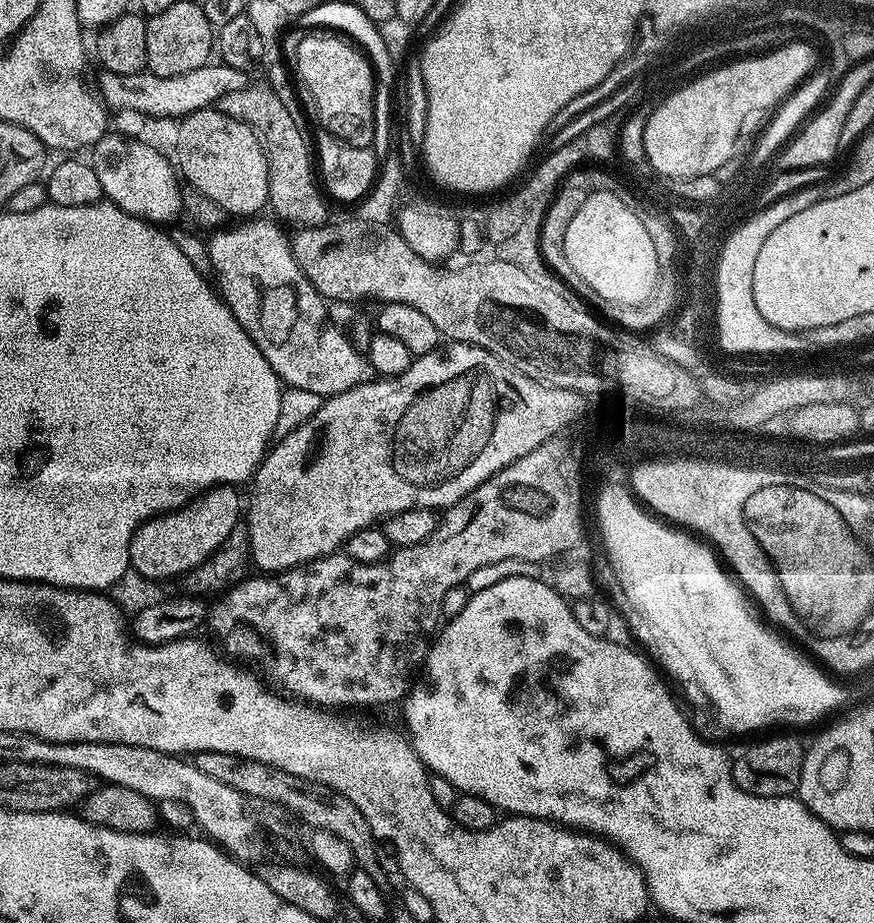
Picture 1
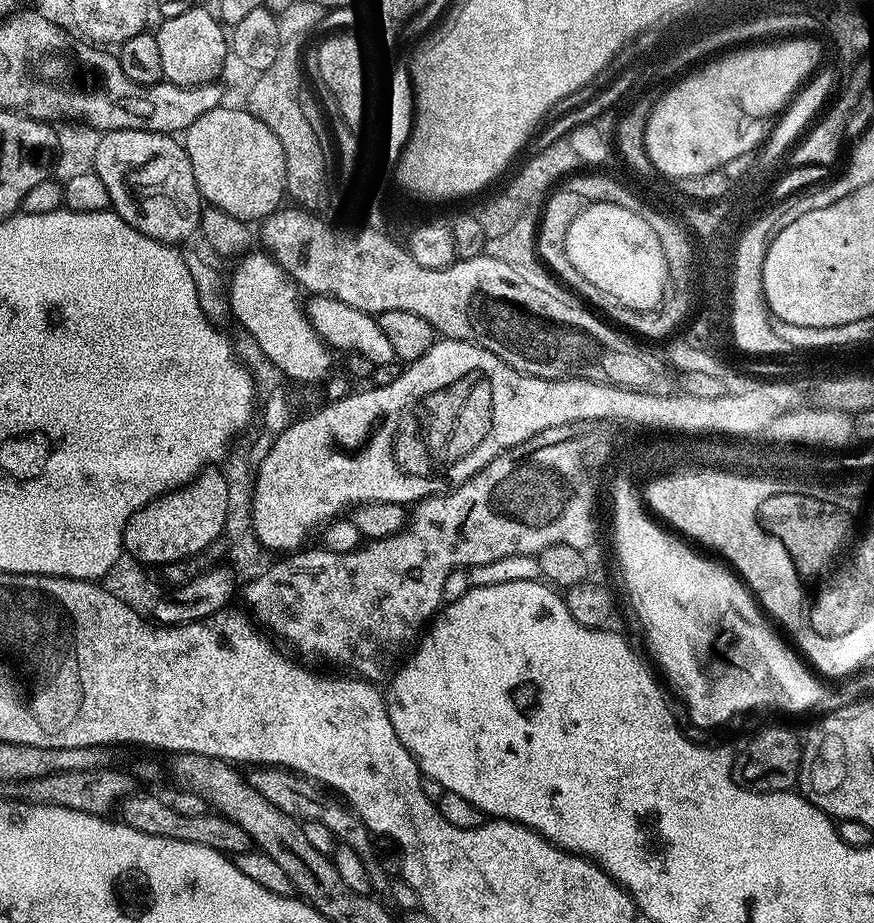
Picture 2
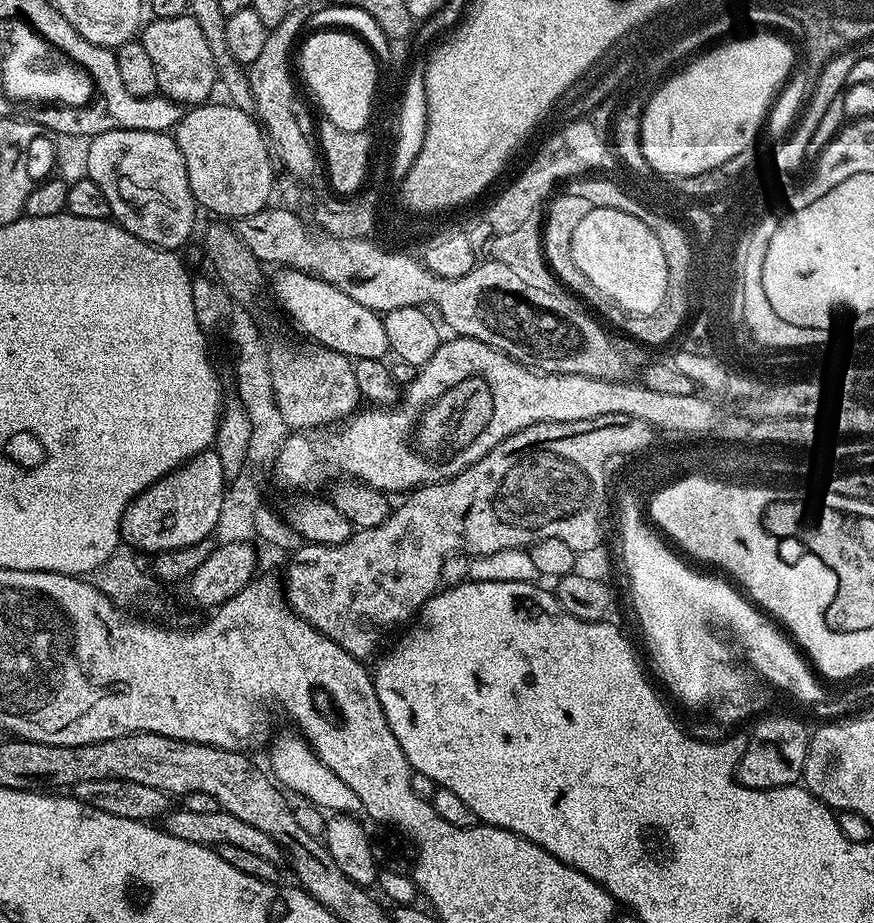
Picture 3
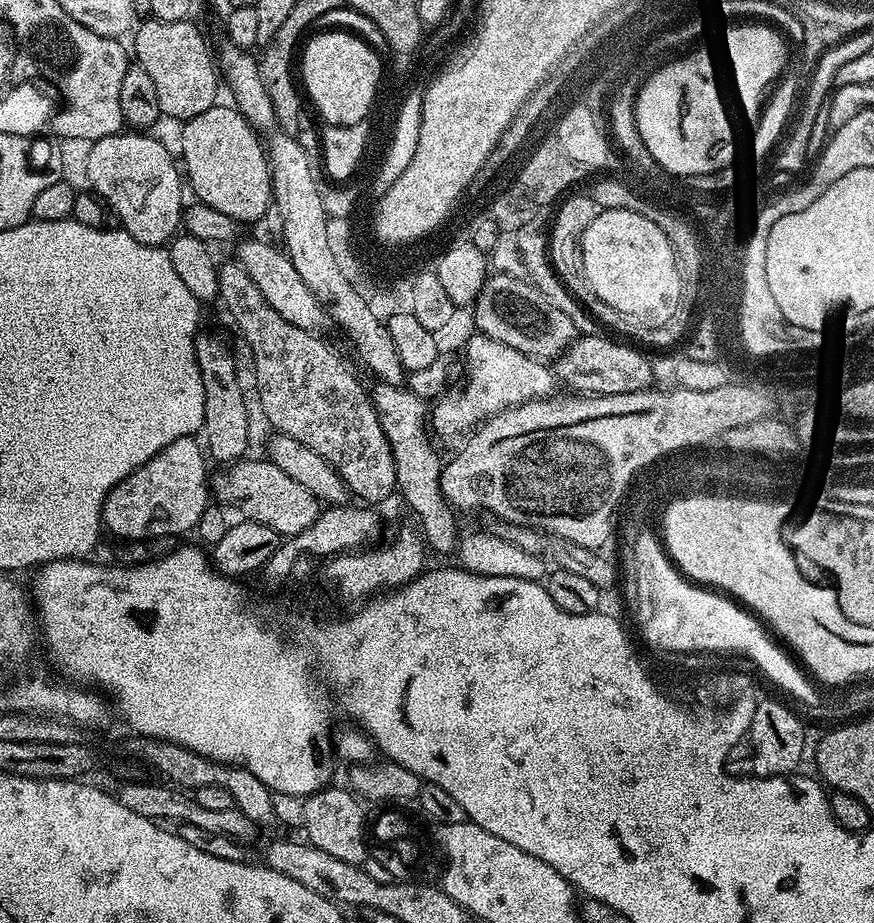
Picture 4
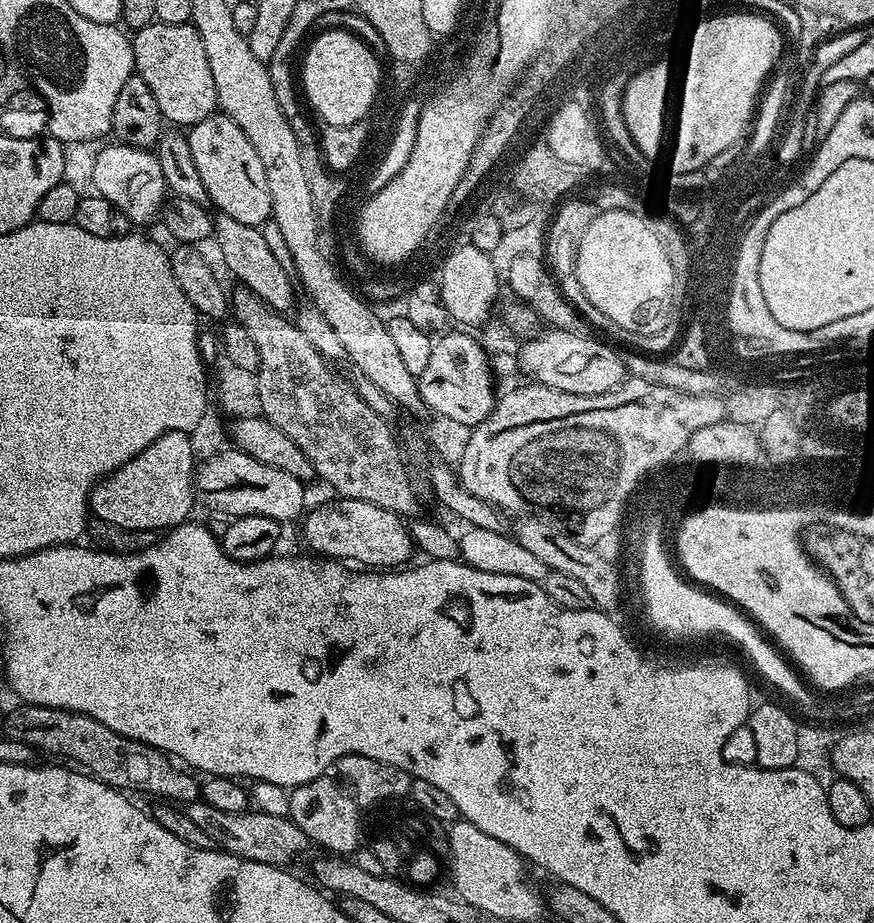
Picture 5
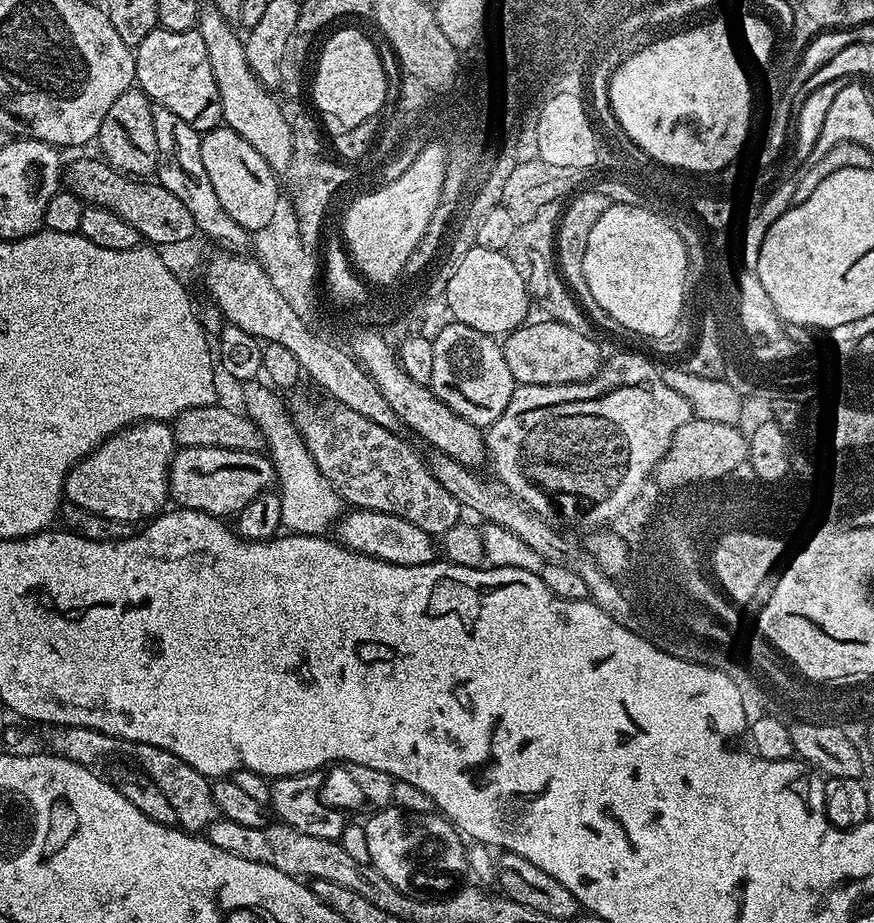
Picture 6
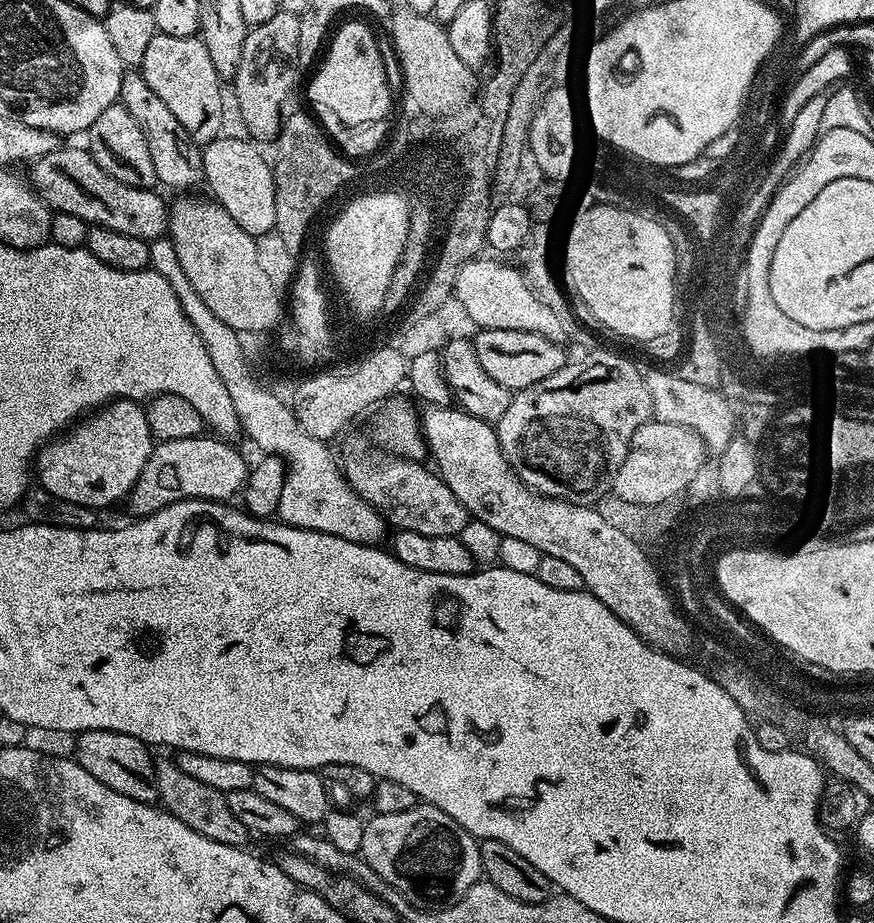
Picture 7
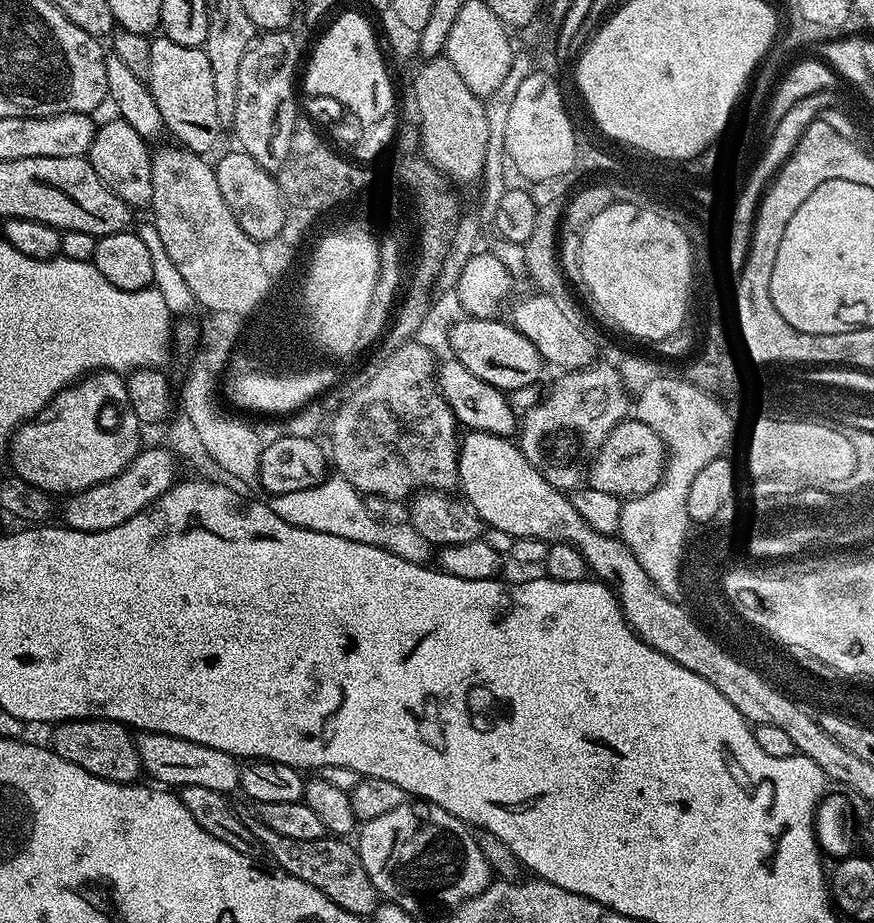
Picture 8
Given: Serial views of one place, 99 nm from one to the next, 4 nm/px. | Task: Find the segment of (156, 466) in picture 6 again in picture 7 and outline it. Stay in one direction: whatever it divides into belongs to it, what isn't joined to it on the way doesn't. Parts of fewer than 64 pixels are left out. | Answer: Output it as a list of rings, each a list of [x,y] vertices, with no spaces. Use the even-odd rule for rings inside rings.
[[[115,400],[83,417],[68,433],[49,440],[37,457],[34,472],[40,475],[39,487],[55,497],[104,510],[132,492],[153,447],[147,411],[137,401]]]

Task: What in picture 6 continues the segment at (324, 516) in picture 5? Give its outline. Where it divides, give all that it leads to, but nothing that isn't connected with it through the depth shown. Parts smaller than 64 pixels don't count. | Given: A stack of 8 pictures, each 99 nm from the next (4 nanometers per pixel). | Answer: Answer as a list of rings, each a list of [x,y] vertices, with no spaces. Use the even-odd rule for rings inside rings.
[[[351,509],[337,521],[337,530],[337,541],[344,547],[370,557],[376,557],[380,561],[390,562],[392,565],[420,566],[431,564],[436,558],[435,539],[412,522],[398,518],[397,515],[380,511]]]

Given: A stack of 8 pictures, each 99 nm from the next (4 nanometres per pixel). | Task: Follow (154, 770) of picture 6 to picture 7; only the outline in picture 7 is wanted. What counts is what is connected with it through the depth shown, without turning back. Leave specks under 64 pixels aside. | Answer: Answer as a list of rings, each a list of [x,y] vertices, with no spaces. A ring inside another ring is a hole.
[[[175,759],[156,760],[156,781],[160,795],[159,803],[164,811],[186,822],[190,830],[198,830],[198,834],[214,842],[222,842],[226,846],[244,848],[247,845],[250,833],[246,830],[246,826],[242,826],[242,822],[238,822],[238,818],[234,818],[225,793],[214,790],[214,786],[206,786],[206,782],[198,782],[198,778],[190,778],[190,774],[183,772]]]

